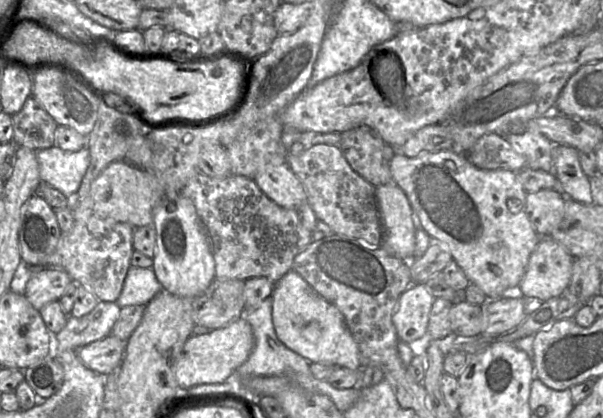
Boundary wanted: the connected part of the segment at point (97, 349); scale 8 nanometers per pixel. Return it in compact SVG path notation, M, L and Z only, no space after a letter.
M108 335L81 347L78 357L92 371L107 376L119 368L125 348L125 342L115 336Z

